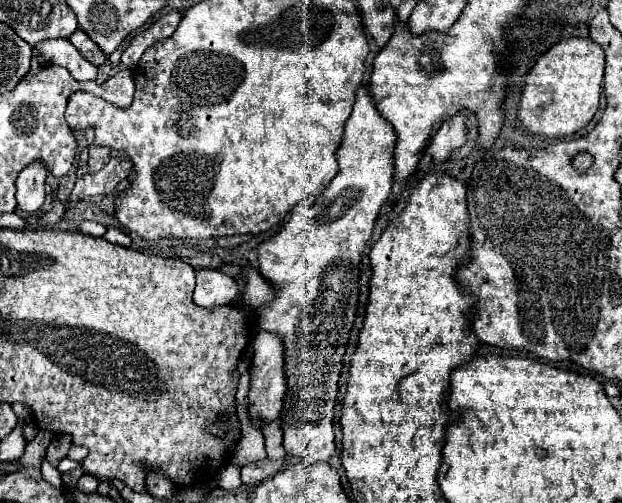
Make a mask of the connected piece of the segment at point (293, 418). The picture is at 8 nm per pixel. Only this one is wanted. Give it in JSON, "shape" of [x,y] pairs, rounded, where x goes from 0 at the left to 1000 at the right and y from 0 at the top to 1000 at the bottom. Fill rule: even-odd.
{"shape":[[[590,171],[574,175],[568,227],[555,247],[551,282],[542,298],[545,346],[532,358],[526,378],[500,406],[477,406],[468,437],[452,453],[449,465],[416,489],[416,541],[445,573],[442,596],[416,612],[416,648],[432,660],[445,660],[458,680],[458,736],[461,736],[461,783],[455,807],[455,887],[474,907],[500,907],[500,918],[526,915],[535,895],[535,807],[542,791],[542,755],[561,656],[571,636],[574,584],[577,584],[577,521],[587,481],[596,473],[603,433],[629,386],[635,318],[632,294],[638,262],[606,223],[603,195]]]}

